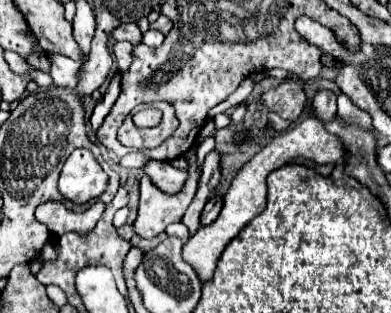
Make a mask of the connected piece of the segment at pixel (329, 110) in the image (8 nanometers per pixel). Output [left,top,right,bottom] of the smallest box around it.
[312,91,336,123]

